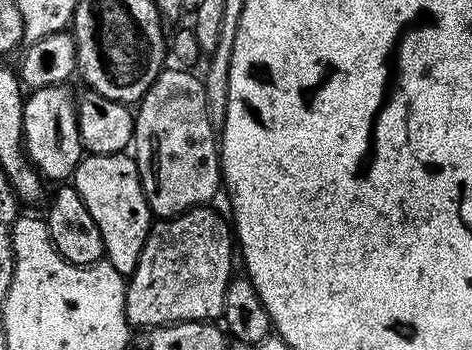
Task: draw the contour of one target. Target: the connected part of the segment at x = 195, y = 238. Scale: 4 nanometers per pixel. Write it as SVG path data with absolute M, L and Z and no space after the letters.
M210 205L186 210L172 218L158 219L147 233L137 268L127 282L127 323L133 328L170 326L172 322L210 322L223 317L225 288L230 284L233 226Z

